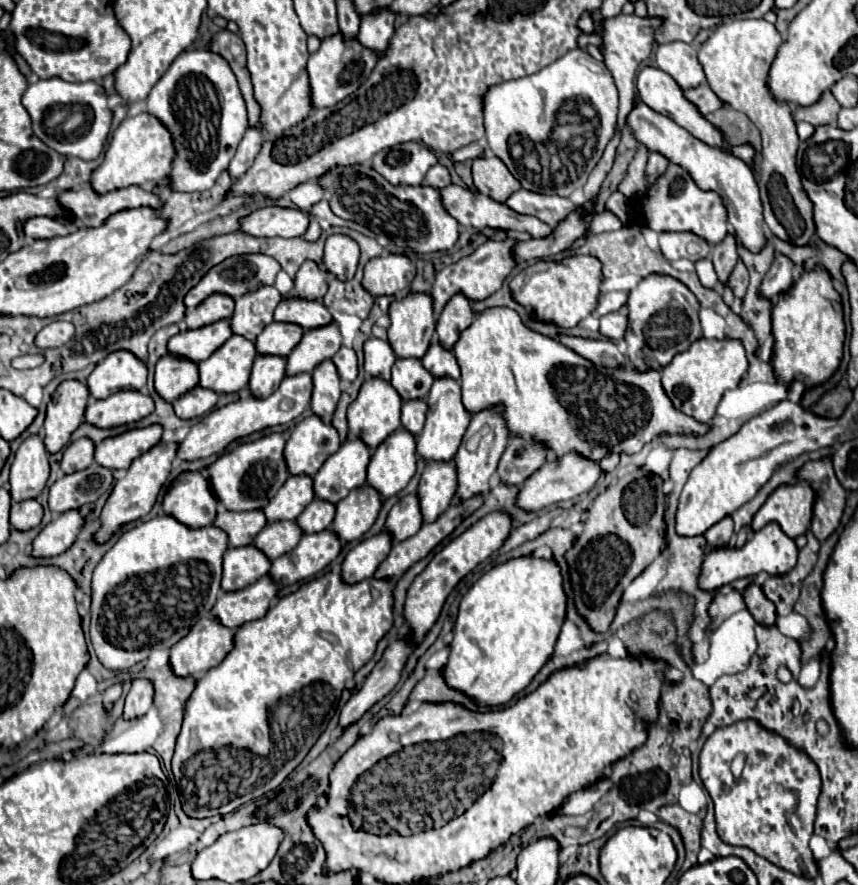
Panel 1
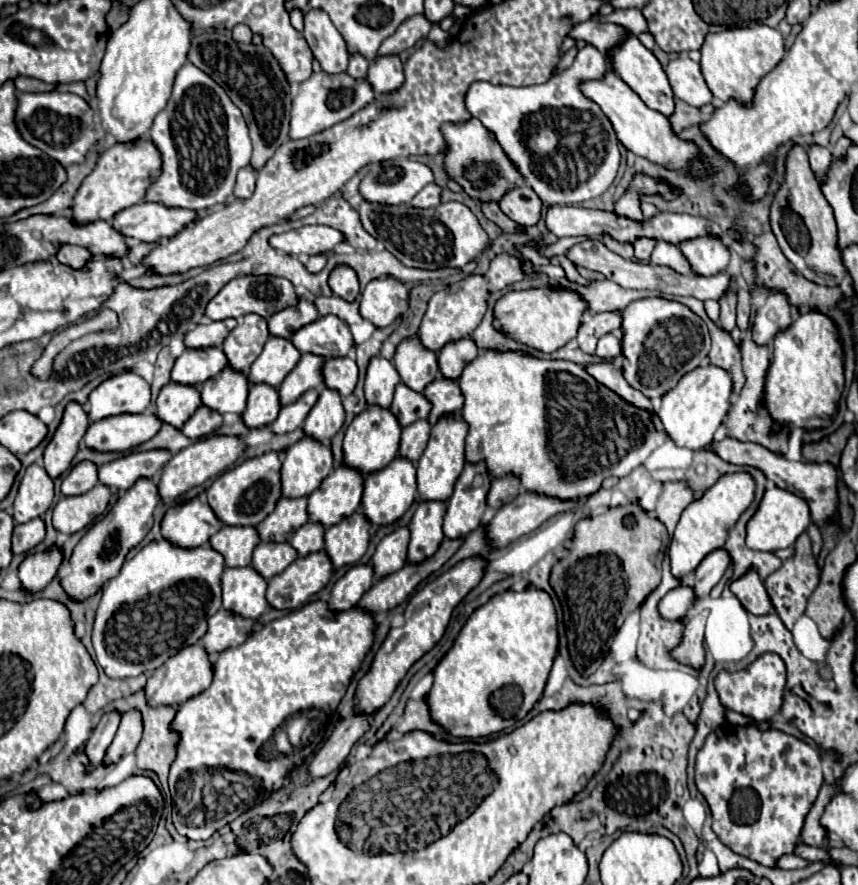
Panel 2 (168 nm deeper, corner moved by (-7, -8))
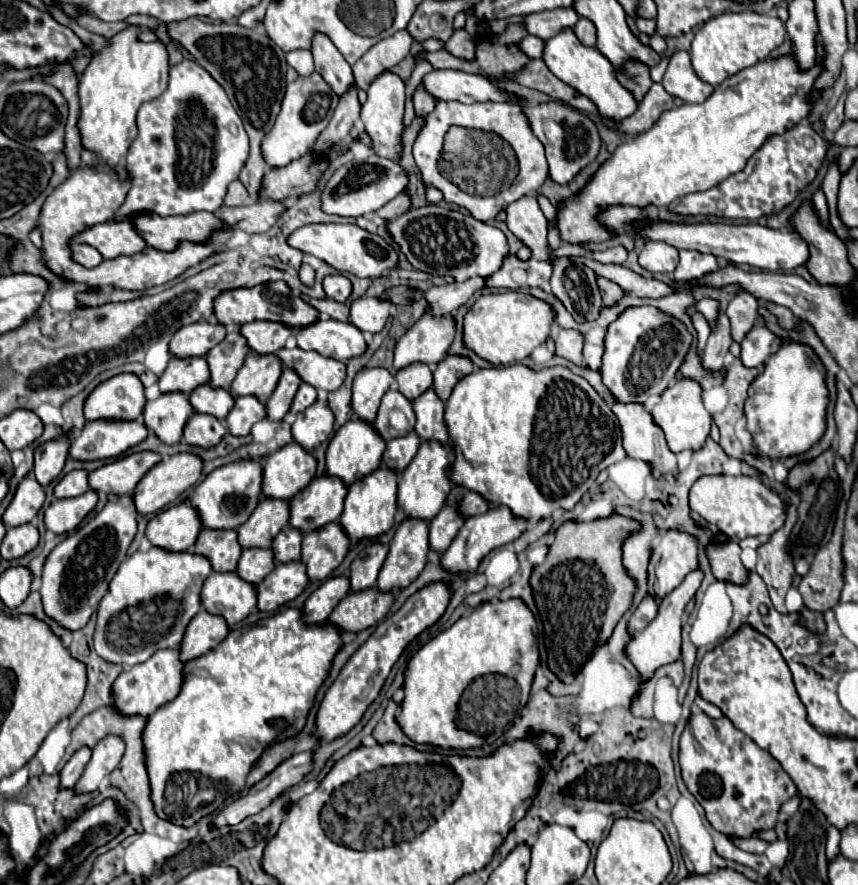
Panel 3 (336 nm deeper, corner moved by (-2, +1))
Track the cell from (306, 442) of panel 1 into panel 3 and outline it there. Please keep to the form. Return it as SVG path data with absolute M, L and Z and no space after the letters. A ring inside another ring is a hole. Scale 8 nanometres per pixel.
M291 441L289 445L281 447L279 451L271 453L265 459L265 463L263 463L263 493L273 499L289 501L297 491L301 491L309 485L315 471L317 471L317 459L309 451L305 451L297 441Z

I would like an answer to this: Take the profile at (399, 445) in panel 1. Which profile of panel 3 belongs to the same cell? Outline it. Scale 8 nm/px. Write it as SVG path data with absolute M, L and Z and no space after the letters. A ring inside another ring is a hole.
M381 465L379 469L375 469L375 473L369 473L367 477L349 485L349 493L345 497L345 509L339 517L339 523L351 539L353 537L355 539L379 537L381 533L391 529L393 515L397 511L397 505L395 505L395 485L397 485L397 481L399 481L397 473L393 469Z

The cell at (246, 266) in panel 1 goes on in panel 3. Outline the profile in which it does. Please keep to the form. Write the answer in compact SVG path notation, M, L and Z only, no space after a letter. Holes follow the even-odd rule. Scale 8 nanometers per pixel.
M271 281L267 285L255 285L251 289L227 289L227 293L221 293L215 297L215 317L219 323L233 327L243 325L255 319L267 319L267 321L281 321L289 327L305 327L319 319L319 313L309 307L303 299L295 297L285 281Z

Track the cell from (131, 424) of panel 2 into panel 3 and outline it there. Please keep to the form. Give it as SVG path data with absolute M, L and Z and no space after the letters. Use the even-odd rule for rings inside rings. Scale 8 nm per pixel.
M89 421L85 423L83 431L73 439L69 447L69 455L73 459L89 461L89 459L109 459L119 457L129 447L141 443L147 437L149 429L141 421Z

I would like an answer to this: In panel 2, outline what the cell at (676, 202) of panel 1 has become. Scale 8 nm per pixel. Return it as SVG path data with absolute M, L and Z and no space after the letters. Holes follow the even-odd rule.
M696 238L692 242L684 242L680 252L690 262L690 268L698 276L714 276L726 270L730 260L730 250L724 242L716 242L716 238Z

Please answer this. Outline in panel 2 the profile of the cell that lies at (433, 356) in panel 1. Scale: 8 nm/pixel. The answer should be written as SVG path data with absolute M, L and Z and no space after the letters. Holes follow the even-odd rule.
M438 378L432 386L426 386L424 396L432 404L430 410L430 424L436 424L442 416L458 416L462 410L464 398L460 398L460 388L456 382L448 382L446 378Z

